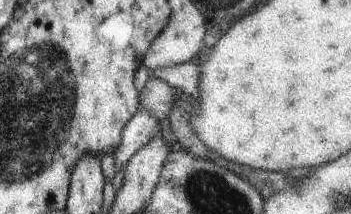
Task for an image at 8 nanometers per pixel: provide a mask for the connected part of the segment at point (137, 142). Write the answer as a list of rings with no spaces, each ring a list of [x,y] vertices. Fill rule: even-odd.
[[[146,111],[137,112],[132,120],[126,124],[122,132],[121,144],[114,151],[116,157],[117,171],[123,169],[138,149],[142,149],[150,137],[161,131],[160,121],[146,113]]]

